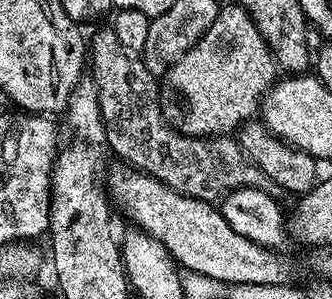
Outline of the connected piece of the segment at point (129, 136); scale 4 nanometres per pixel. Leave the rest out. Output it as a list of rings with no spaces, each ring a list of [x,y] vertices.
[[[106,26],[106,28],[102,28],[98,33],[95,34],[94,37],[89,37],[88,40],[88,68],[90,68],[94,73],[92,73],[92,79],[94,85],[96,86],[96,94],[98,95],[98,101],[100,102],[100,114],[102,115],[102,125],[104,126],[104,130],[106,131],[106,143],[105,147],[107,149],[110,148],[115,152],[117,159],[121,161],[121,163],[130,165],[131,168],[137,170],[137,172],[143,172],[145,176],[151,176],[152,178],[159,180],[164,184],[164,186],[168,186],[172,190],[176,190],[180,194],[184,194],[185,196],[191,196],[192,198],[196,198],[197,200],[209,200],[211,202],[217,201],[219,197],[227,192],[234,192],[238,188],[259,188],[260,190],[264,190],[268,193],[269,196],[273,196],[275,198],[281,197],[283,195],[283,190],[280,186],[276,186],[266,177],[261,170],[259,170],[254,163],[246,157],[246,152],[243,151],[241,144],[238,143],[237,139],[233,135],[223,134],[221,136],[185,136],[184,134],[180,134],[176,129],[170,127],[169,124],[166,123],[166,118],[162,114],[162,109],[158,102],[158,89],[160,87],[159,81],[156,79],[155,73],[147,70],[145,63],[137,55],[128,53],[124,50],[124,46],[120,46],[120,38],[116,38],[116,34],[114,33],[113,27]]]

